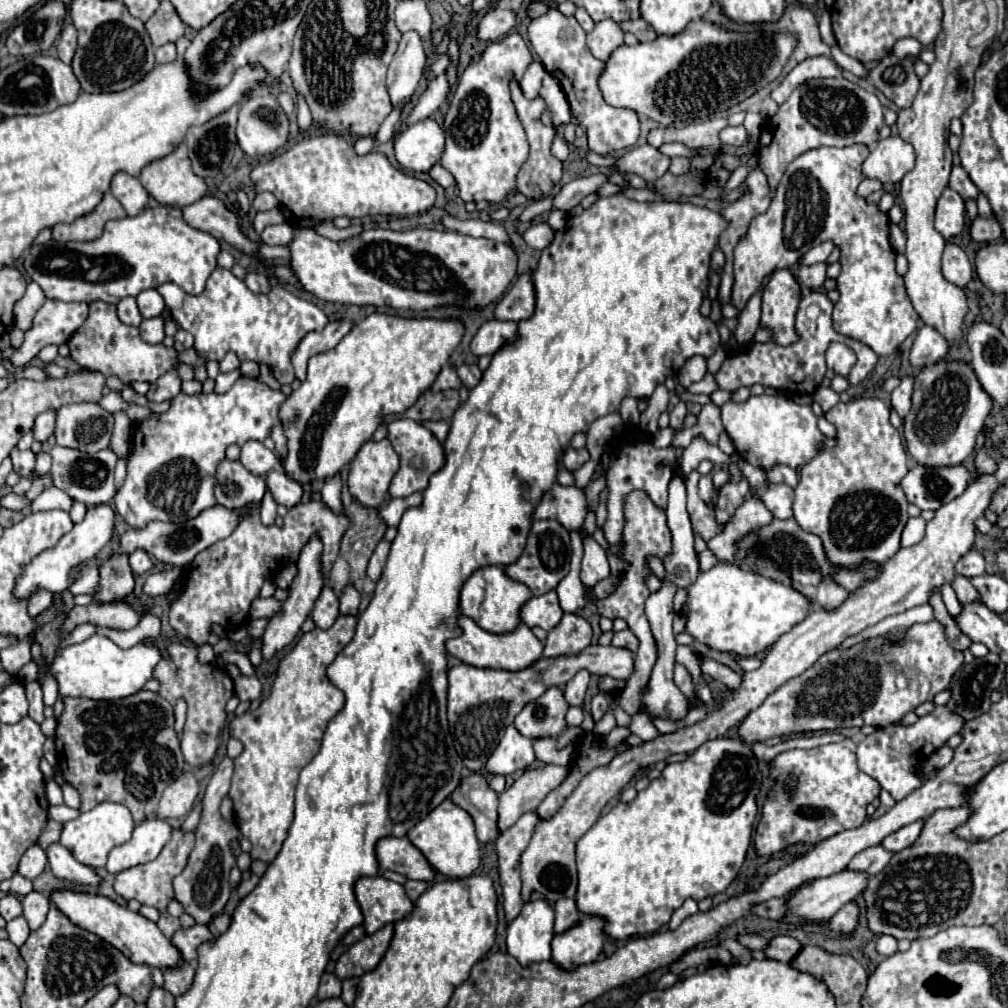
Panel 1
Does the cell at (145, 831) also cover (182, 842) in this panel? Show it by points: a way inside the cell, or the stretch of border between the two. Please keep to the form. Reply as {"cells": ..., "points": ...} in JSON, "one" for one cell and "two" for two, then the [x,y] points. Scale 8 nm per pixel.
{"cells":"two","points":[[115,876],[126,869],[130,869],[130,867],[149,863],[156,859],[164,845],[170,841],[175,827]]}

